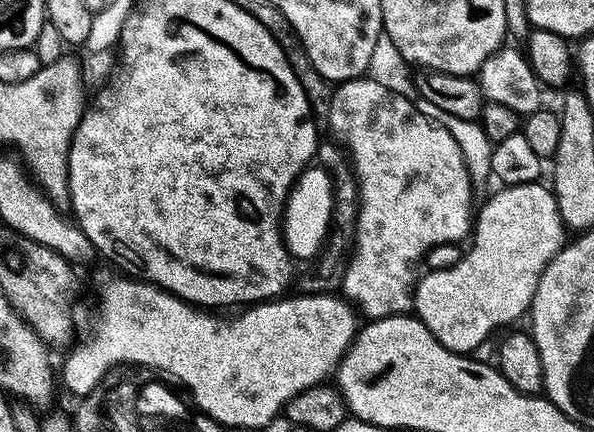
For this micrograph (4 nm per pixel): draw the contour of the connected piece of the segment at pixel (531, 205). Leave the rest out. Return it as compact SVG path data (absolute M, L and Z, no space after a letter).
M532 181L526 185L507 185L498 188L498 193L486 203L485 206L478 208L475 213L475 224L471 230L471 242L473 241L473 246L468 250L464 250L462 259L459 263L455 263L455 267L447 267L446 269L434 269L432 271L426 272L426 277L422 276L420 280L416 282L415 288L413 290L413 309L415 310L416 316L421 318L421 322L426 325L426 327L431 331L431 335L435 335L435 339L439 339L439 343L443 343L443 347L447 347L451 351L462 355L472 354L473 349L477 349L489 336L492 335L496 329L504 330L506 327L504 325L509 325L512 321L517 321L521 316L528 314L530 312L533 296L537 290L537 284L539 279L543 275L545 268L551 263L553 256L558 253L559 250L566 244L567 227L562 221L559 215L559 209L557 207L557 201L553 197L553 190L548 184L538 183Z

